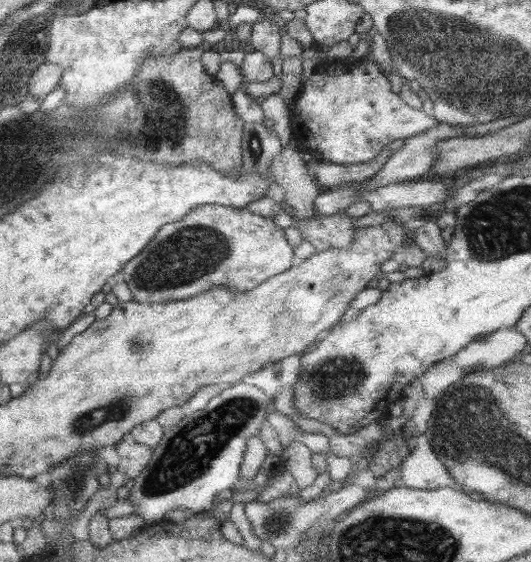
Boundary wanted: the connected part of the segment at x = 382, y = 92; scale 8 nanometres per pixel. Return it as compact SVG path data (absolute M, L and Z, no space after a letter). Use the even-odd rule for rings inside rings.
M365 57L359 62L352 62L352 68L350 68L350 70L348 70L348 68L342 68L338 76L328 76L326 72L322 72L321 70L320 74L311 75L308 80L303 82L301 92L294 102L292 102L290 114L292 115L292 138L298 142L298 148L300 150L307 150L321 161L340 165L359 165L360 163L369 162L370 160L373 160L377 154L384 149L384 147L388 147L388 144L390 144L392 141L398 140L398 138L405 139L411 136L416 136L417 134L423 133L430 128L436 127L436 125L440 123L431 114L424 112L422 108L413 108L412 106L408 105L406 101L402 101L400 95L392 91L388 77L381 72L379 66L370 57Z

